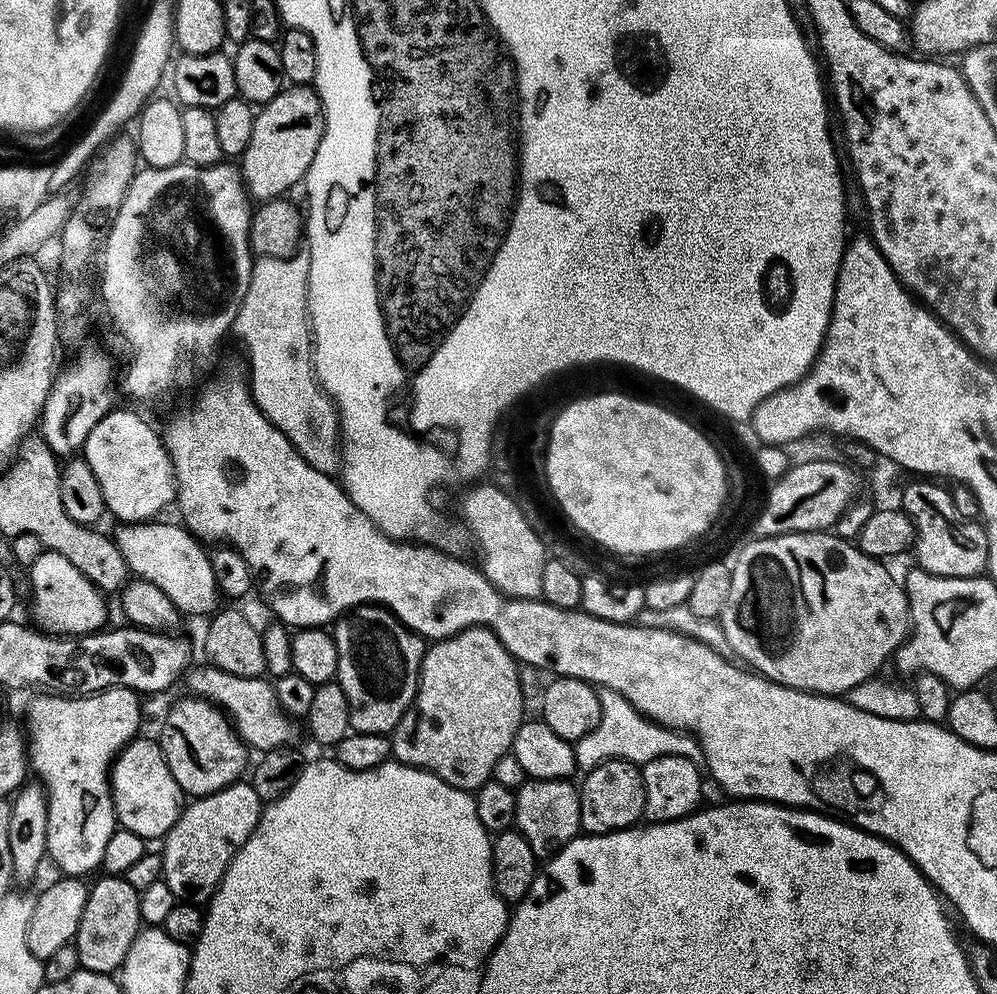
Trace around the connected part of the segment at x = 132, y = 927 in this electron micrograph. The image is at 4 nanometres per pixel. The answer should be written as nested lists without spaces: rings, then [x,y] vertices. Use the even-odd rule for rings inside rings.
[[[116,874],[102,876],[96,884],[91,885],[74,941],[81,967],[108,975],[117,973],[123,967],[142,929],[139,893],[129,879]]]

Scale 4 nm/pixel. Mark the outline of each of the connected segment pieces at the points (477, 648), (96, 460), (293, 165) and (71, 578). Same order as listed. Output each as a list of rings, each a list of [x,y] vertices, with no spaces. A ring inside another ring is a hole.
[[[467,628],[448,640],[435,641],[424,653],[414,706],[408,709],[391,733],[392,756],[399,763],[433,772],[450,786],[475,793],[492,779],[498,758],[509,755],[514,734],[518,734],[526,720],[524,692],[520,689],[516,668],[517,661],[489,628]]]
[[[113,410],[104,416],[88,436],[82,449],[94,476],[102,486],[104,503],[120,518],[152,518],[176,499],[176,472],[171,458],[162,455],[162,440],[146,421],[132,412]],[[160,460],[160,484],[156,481],[156,463]]]
[[[288,86],[275,96],[268,104],[256,112],[254,130],[250,133],[250,146],[246,146],[242,163],[239,165],[240,175],[244,177],[244,186],[253,201],[274,200],[288,194],[296,183],[303,181],[310,170],[310,162],[314,162],[314,154],[318,154],[318,146],[324,133],[324,114],[320,107],[320,97],[308,86]]]
[[[45,550],[42,558],[27,569],[26,576],[32,579],[32,612],[36,615],[35,623],[49,634],[59,634],[69,638],[87,636],[90,632],[101,631],[105,627],[104,619],[108,616],[108,608],[104,605],[105,593],[92,584],[80,570],[70,563],[70,558],[62,558],[62,554]]]

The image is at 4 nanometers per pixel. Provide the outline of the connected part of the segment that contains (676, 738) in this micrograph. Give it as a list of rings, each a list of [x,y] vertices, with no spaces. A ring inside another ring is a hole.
[[[601,691],[600,705],[602,718],[598,726],[574,744],[576,766],[581,773],[594,770],[607,760],[629,760],[643,766],[646,762],[663,756],[685,756],[695,761],[701,759],[700,742],[695,736],[683,730],[669,730],[664,725],[649,720],[648,717],[637,712],[622,694]]]

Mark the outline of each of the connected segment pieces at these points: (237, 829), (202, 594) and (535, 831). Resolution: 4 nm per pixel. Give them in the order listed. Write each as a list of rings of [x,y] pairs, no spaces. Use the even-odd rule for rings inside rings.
[[[237,782],[209,796],[193,799],[191,803],[163,837],[162,879],[181,901],[200,902],[219,885],[228,864],[236,857],[236,851],[252,836],[260,821],[262,801],[251,783]]]
[[[124,522],[114,539],[133,577],[154,583],[185,617],[211,617],[217,611],[218,589],[209,553],[187,528],[156,522]]]
[[[525,779],[521,788],[515,789],[516,822],[515,827],[526,838],[530,850],[538,858],[551,858],[572,841],[574,836],[581,835],[580,826],[580,794],[577,785],[571,779],[566,780],[535,780]]]

